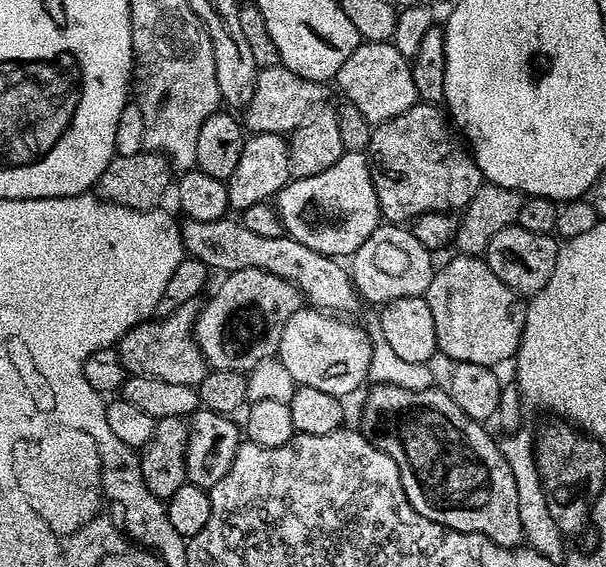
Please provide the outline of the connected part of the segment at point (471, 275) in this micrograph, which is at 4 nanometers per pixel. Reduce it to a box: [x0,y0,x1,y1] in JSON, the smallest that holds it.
[424,254,525,367]

